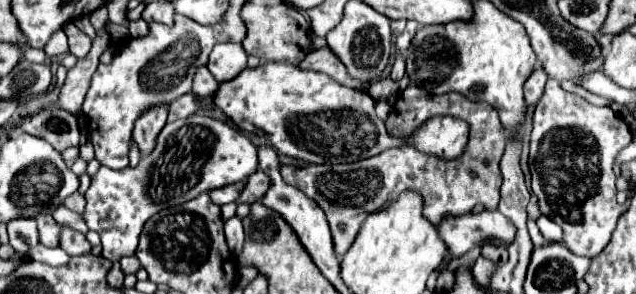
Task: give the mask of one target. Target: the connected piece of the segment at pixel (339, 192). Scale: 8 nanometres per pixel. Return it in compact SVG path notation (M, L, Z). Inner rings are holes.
M413 83L399 95L389 117L387 131L395 137L407 137L415 127L419 127L425 119L433 115L451 115L461 117L471 123L471 139L467 143L465 153L459 159L443 161L433 155L423 155L411 147L387 149L375 157L361 159L345 165L281 165L283 181L299 187L307 197L311 197L327 215L333 243L337 255L345 255L351 247L363 219L397 199L405 189L415 187L423 191L425 209L423 215L431 219L431 223L441 223L445 215L463 215L469 213L475 205L483 205L487 211L495 211L499 203L499 187L501 187L501 171L499 161L505 151L503 131L499 131L499 117L495 109L487 107L487 103L471 103L463 99L459 93L431 95Z

